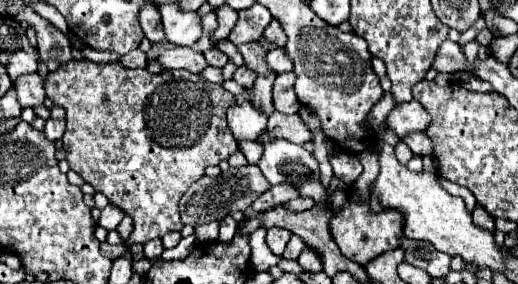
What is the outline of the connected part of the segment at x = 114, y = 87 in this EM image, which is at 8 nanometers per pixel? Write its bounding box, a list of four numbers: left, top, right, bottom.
[45,59,237,247]

